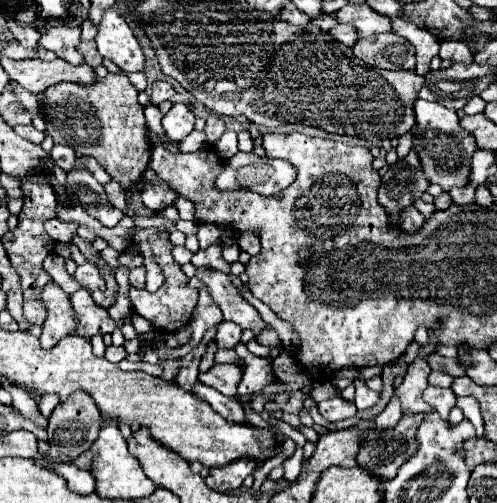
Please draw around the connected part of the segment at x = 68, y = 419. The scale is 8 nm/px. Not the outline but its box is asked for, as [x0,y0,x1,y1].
[43,392,103,464]

